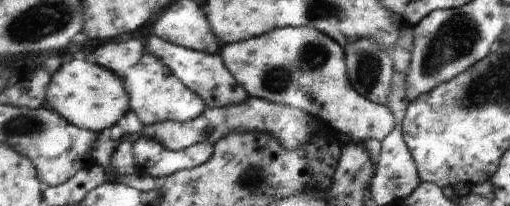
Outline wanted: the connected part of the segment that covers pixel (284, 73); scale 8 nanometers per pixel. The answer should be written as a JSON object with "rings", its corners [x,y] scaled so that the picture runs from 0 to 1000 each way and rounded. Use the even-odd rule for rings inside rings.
{"rings":[[[596,131],[535,136],[525,165],[488,184],[459,214],[441,214],[433,248],[441,325],[480,427],[490,471],[506,471],[537,505],[580,524],[620,563],[655,631],[675,684],[712,699],[716,680],[753,680],[773,631],[773,553],[757,510],[737,505],[700,447],[684,388],[676,301],[676,243],[633,155]]]}

